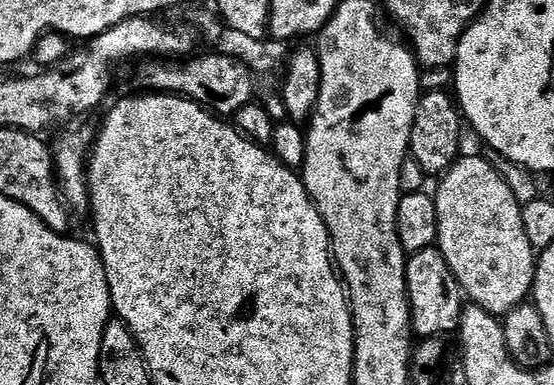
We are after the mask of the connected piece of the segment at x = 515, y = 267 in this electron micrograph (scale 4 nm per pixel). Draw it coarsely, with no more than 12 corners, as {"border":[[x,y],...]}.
{"border":[[477,155],[440,176],[436,246],[468,302],[532,296],[522,200]]}

